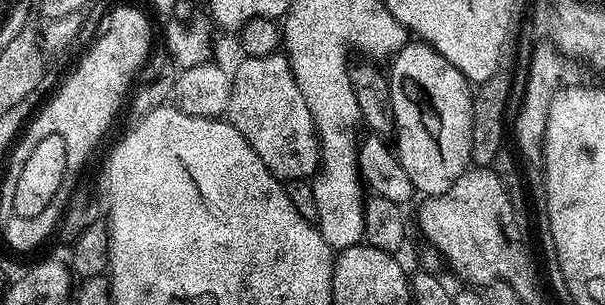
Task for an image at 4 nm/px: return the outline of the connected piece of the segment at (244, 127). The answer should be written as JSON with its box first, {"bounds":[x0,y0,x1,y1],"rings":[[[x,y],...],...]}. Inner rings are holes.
{"bounds":[224,54,320,182],"rings":[[[275,54],[268,57],[245,57],[232,69],[230,79],[230,97],[224,113],[225,119],[256,150],[260,162],[268,166],[268,170],[277,180],[289,182],[306,180],[317,171],[320,163],[320,149],[317,143],[313,120],[310,117],[304,94],[300,94],[300,86],[296,86],[296,78],[290,73],[290,63],[285,55]]]}

